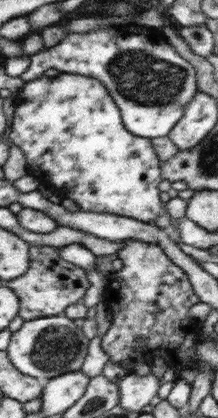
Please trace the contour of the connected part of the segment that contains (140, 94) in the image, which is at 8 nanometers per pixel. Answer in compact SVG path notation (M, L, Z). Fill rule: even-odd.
M136 23L70 34L58 46L34 54L30 69L20 78L27 83L48 69L101 80L121 107L126 128L144 138L168 137L184 116L185 106L200 91L196 67L178 54L163 29Z

